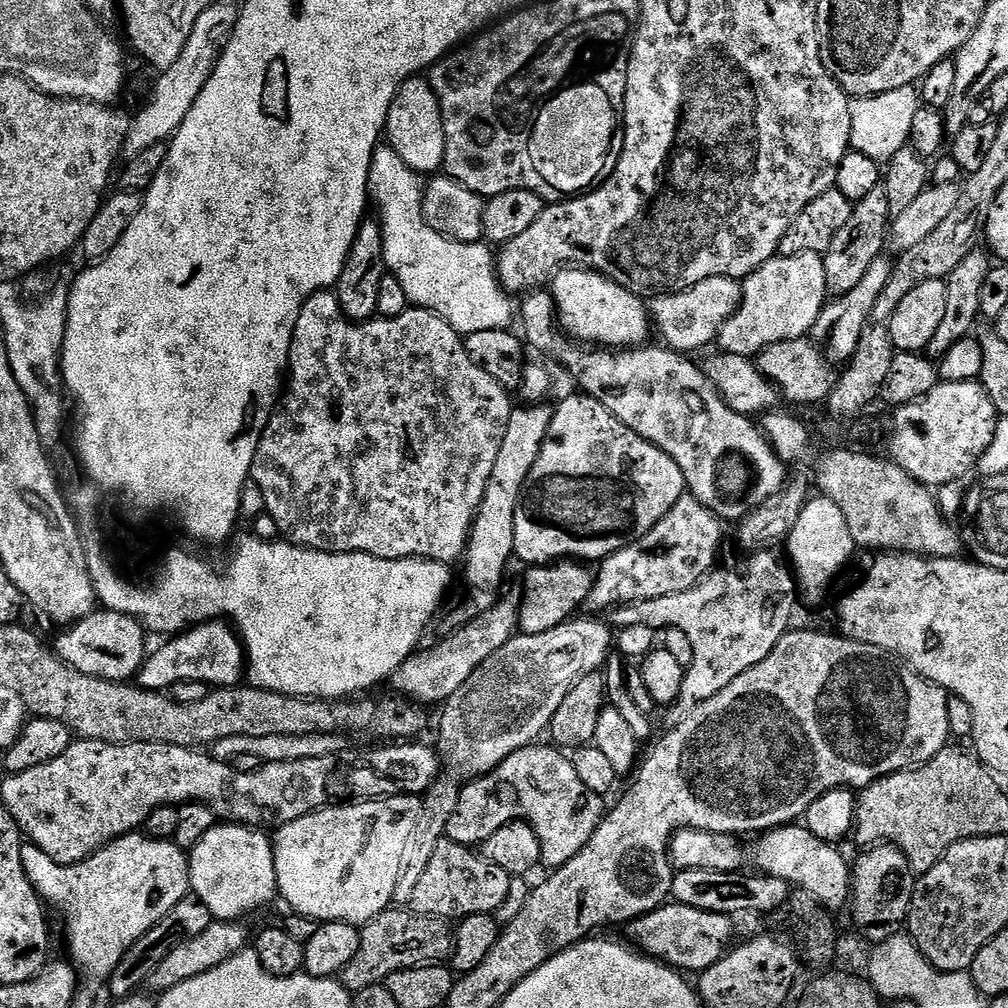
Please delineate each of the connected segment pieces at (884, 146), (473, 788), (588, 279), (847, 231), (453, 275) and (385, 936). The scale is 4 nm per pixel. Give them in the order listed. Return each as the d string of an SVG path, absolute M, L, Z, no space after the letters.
M912 86L853 99L850 103L851 151L866 154L866 158L877 162L892 160L898 150L909 147L914 114L921 107L922 97Z
M533 742L527 748L510 754L493 772L477 776L463 785L458 806L454 806L454 814L450 814L450 822L444 831L445 837L459 844L479 846L503 824L508 824L511 820L526 820L540 839L543 867L555 870L570 862L570 858L574 858L574 854L578 854L586 846L586 842L590 842L594 830L606 815L606 804L600 801L599 794L580 777L579 770L564 757L567 755L560 748L547 746L544 742Z
M568 266L556 273L550 284L552 298L556 302L558 323L567 335L580 342L587 342L592 346L603 346L613 350L638 348L649 343L650 308L641 297L630 290L615 284L611 278L600 272L593 272L579 266Z
M883 187L875 188L873 192L866 194L866 198L855 201L846 226L838 230L834 242L830 242L830 250L823 253L826 286L833 297L844 296L854 290L854 286L862 282L862 277L866 275L866 270L870 270L872 263L881 259L886 248L889 227L888 199Z
M386 144L377 147L372 155L368 194L371 203L374 206L376 203L375 215L384 239L384 267L402 282L409 305L437 312L464 338L478 334L478 330L513 327L514 300L500 285L496 276L496 257L489 245L484 242L463 244L434 231L424 221L423 179Z
M389 910L374 917L360 928L358 954L340 973L338 979L349 993L366 990L371 984L387 981L390 974L407 968L422 968L425 964L441 963L451 957L451 925L437 916L420 916L411 910Z

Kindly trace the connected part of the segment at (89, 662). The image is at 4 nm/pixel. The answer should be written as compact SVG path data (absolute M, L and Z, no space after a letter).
M94 610L84 620L77 620L54 643L54 651L74 670L103 680L128 682L137 675L146 657L146 629L139 620L121 612Z

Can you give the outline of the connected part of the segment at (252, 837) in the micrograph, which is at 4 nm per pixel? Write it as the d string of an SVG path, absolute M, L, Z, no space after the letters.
M217 823L190 849L188 882L191 891L210 910L213 920L243 921L277 899L273 841L263 831L242 824Z

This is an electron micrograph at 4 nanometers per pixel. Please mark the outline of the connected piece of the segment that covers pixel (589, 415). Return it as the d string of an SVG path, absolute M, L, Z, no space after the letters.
M587 394L575 395L568 396L560 405L555 405L550 430L546 434L546 442L542 442L538 462L534 462L534 470L530 470L520 491L518 510L514 514L514 556L517 561L520 559L524 566L564 562L569 558L576 562L592 562L588 560L602 562L618 550L628 547L633 540L639 540L648 533L676 505L678 498L682 498L686 494L682 470L678 470L678 462L674 462L674 458L670 458L670 454L666 454L658 446L646 442L646 438L642 438L637 432L630 430L618 418L614 418L614 414L610 414L610 410L606 410L606 406L600 400L595 400Z

